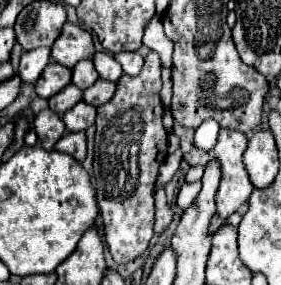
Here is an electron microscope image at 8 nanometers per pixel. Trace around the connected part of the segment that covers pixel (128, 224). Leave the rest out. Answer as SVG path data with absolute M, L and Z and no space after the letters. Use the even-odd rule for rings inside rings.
M153 51L149 53L149 61L145 61L141 75L123 75L117 81L113 99L97 109L93 161L97 205L105 225L109 251L117 263L129 263L139 257L153 237L155 179L167 157L167 131L161 123L163 103L159 99L159 87L161 63L159 55Z

